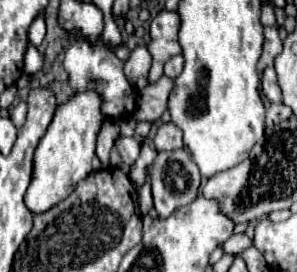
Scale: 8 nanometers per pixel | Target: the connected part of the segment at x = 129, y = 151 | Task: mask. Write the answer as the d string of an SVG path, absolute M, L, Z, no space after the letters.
M120 138L118 140L118 150L120 150L120 156L124 160L124 166L130 168L140 154L140 144L134 138Z

